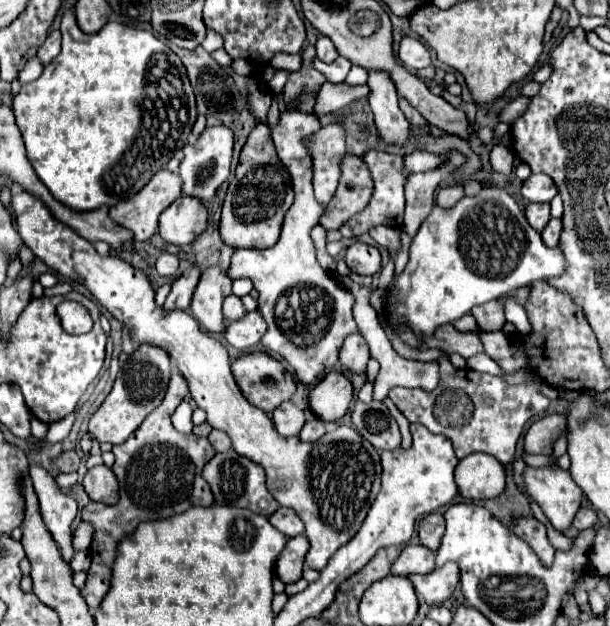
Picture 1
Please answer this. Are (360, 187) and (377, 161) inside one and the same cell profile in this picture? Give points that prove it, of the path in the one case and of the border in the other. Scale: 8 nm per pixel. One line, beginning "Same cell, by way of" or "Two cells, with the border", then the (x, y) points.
Two cells, with the border (339, 230), (351, 216), (364, 210), (371, 199), (374, 182), (364, 157)

